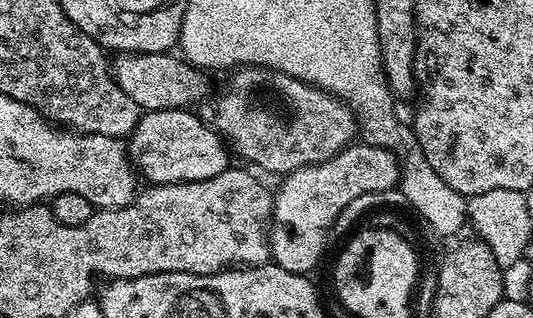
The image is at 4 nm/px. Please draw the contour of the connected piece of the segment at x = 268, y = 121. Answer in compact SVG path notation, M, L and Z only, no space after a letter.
M258 65L238 68L233 75L229 81L229 90L222 97L214 96L204 102L203 120L227 142L236 156L238 153L243 160L254 161L258 170L266 169L267 172L278 175L293 173L308 165L329 161L347 146L354 144L356 137L353 136L358 136L359 133L357 117L344 101L334 97L332 93L325 93L291 75L283 75L279 71Z

